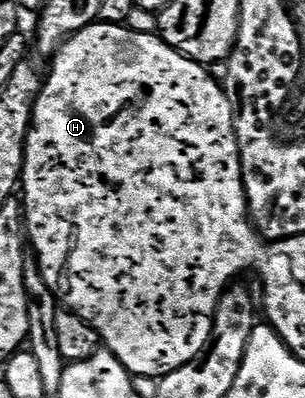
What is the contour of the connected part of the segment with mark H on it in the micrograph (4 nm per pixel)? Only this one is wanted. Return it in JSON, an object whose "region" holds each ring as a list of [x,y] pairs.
{"region":[[[94,21],[91,25],[79,30],[71,35],[62,46],[59,47],[54,55],[55,63],[51,66],[51,75],[46,75],[43,83],[43,89],[39,92],[39,99],[35,102],[35,110],[31,114],[31,129],[27,131],[27,152],[23,156],[23,177],[21,179],[21,201],[25,215],[25,229],[30,245],[33,247],[33,253],[39,260],[39,266],[43,269],[45,284],[55,293],[56,299],[66,309],[72,310],[77,316],[81,316],[92,326],[99,334],[102,345],[114,354],[124,368],[129,371],[136,379],[152,378],[158,380],[164,378],[169,372],[179,370],[189,360],[193,360],[198,354],[202,354],[207,342],[211,339],[211,326],[215,322],[215,309],[219,303],[219,297],[224,290],[228,289],[236,281],[238,274],[243,274],[246,270],[262,267],[267,260],[269,253],[264,239],[260,238],[259,233],[255,231],[252,219],[249,217],[247,209],[247,193],[243,187],[243,169],[239,159],[239,138],[235,135],[235,113],[231,107],[231,101],[227,98],[226,89],[210,74],[208,67],[201,62],[194,62],[192,58],[186,58],[180,50],[175,50],[168,42],[163,41],[162,37],[154,33],[142,34],[139,30],[130,30],[130,25],[120,24],[118,22]]]}

